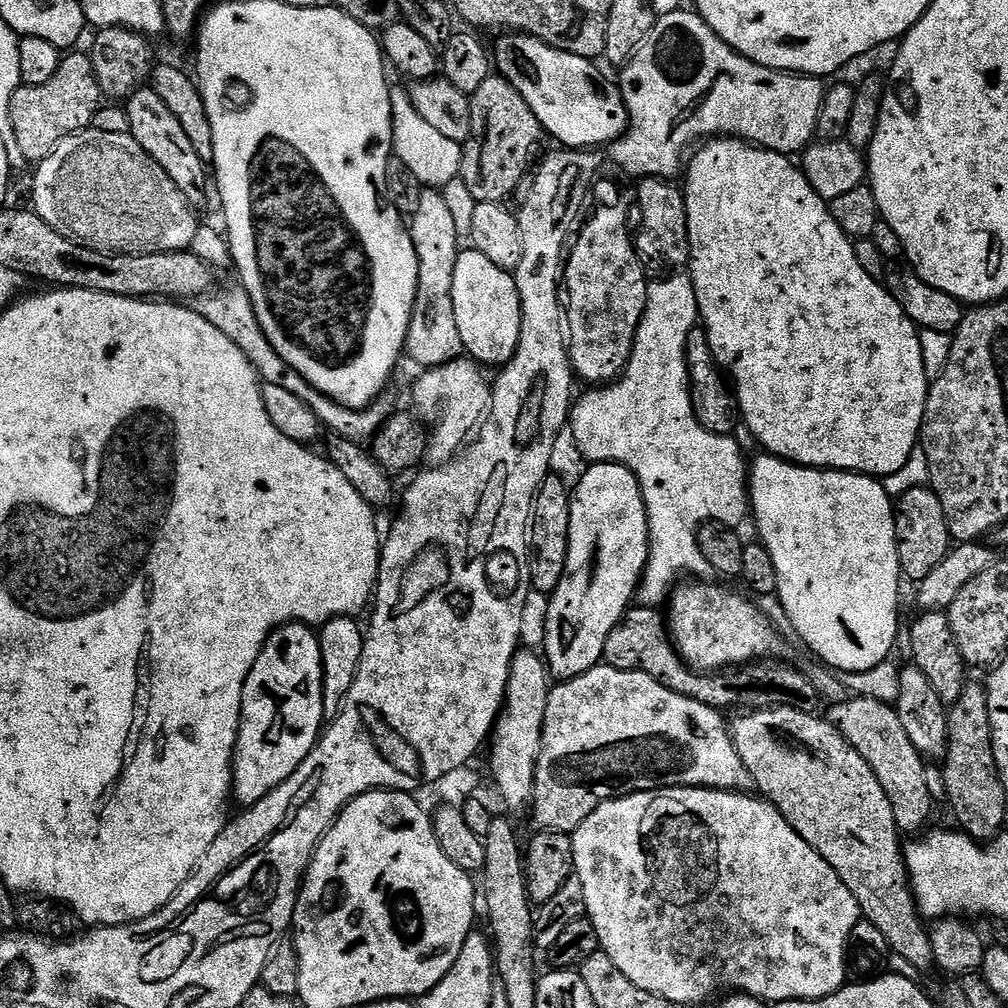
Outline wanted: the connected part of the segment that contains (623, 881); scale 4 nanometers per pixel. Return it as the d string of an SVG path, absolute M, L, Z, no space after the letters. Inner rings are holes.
M659 788L649 792L635 792L629 796L623 796L617 800L608 800L604 804L599 804L576 827L575 832L571 833L571 838L572 849L574 850L572 866L574 874L582 882L582 891L586 893L586 917L593 924L594 930L597 931L599 951L605 952L610 958L610 962L614 962L614 966L618 966L618 970L622 970L622 974L626 974L626 978L630 978L630 982L634 982L634 986L638 986L638 990L646 990L646 994L654 994L658 998L670 1002L673 1006L680 1006L680 1004L704 1004L707 1000L714 999L713 1001L715 1001L721 994L743 994L752 996L755 1000L763 1000L769 1005L778 1006L787 1000L821 1000L827 996L833 996L839 988L845 987L844 951L848 945L850 930L854 930L856 923L862 919L858 902L854 902L854 894L850 894L850 890L846 890L846 886L842 886L842 878L838 878L838 874L834 874L832 867L792 829L790 822L786 822L786 818L782 818L782 814L775 806L759 795L745 794L740 790L725 790L723 788Z

